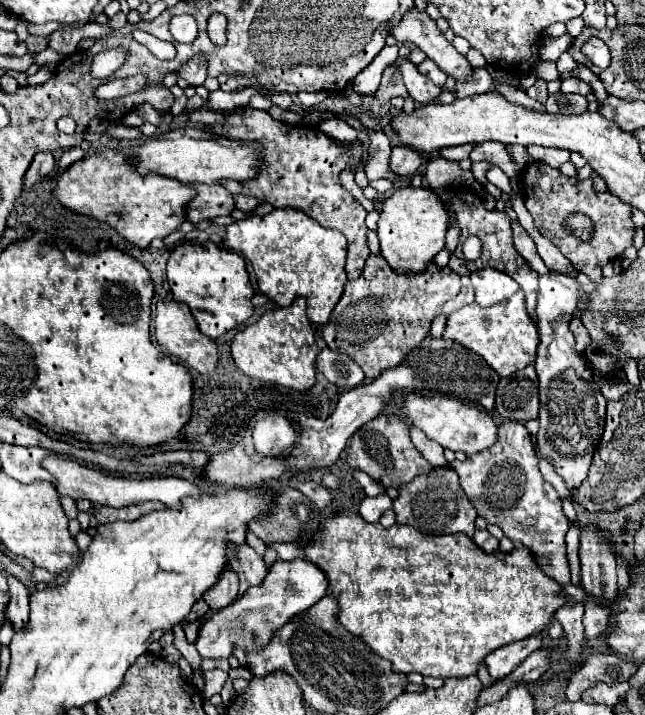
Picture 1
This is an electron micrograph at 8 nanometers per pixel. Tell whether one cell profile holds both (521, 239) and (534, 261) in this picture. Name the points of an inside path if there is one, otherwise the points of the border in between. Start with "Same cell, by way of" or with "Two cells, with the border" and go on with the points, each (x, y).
Same cell, by way of (527, 250)

